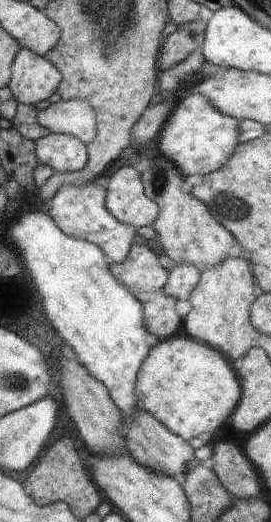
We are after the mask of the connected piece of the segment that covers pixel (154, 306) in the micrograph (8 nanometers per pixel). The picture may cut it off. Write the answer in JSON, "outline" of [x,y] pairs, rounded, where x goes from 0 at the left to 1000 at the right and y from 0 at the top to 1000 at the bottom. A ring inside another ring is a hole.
{"outline":[[[531,467],[487,469],[483,485],[472,485],[454,504],[410,502],[410,521],[443,542],[494,561],[494,569],[528,584],[528,598],[546,600],[546,615],[561,615],[561,646],[620,649],[664,630],[664,607],[649,600],[649,573],[616,563],[605,542],[613,542],[613,515],[590,508],[583,492],[531,473]]]}

